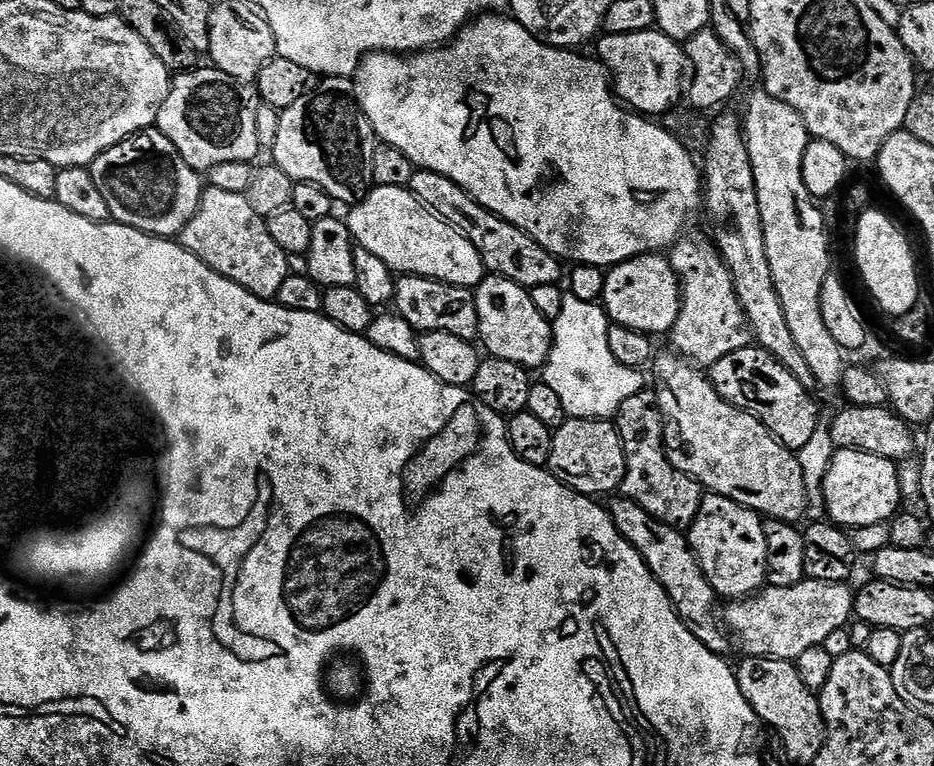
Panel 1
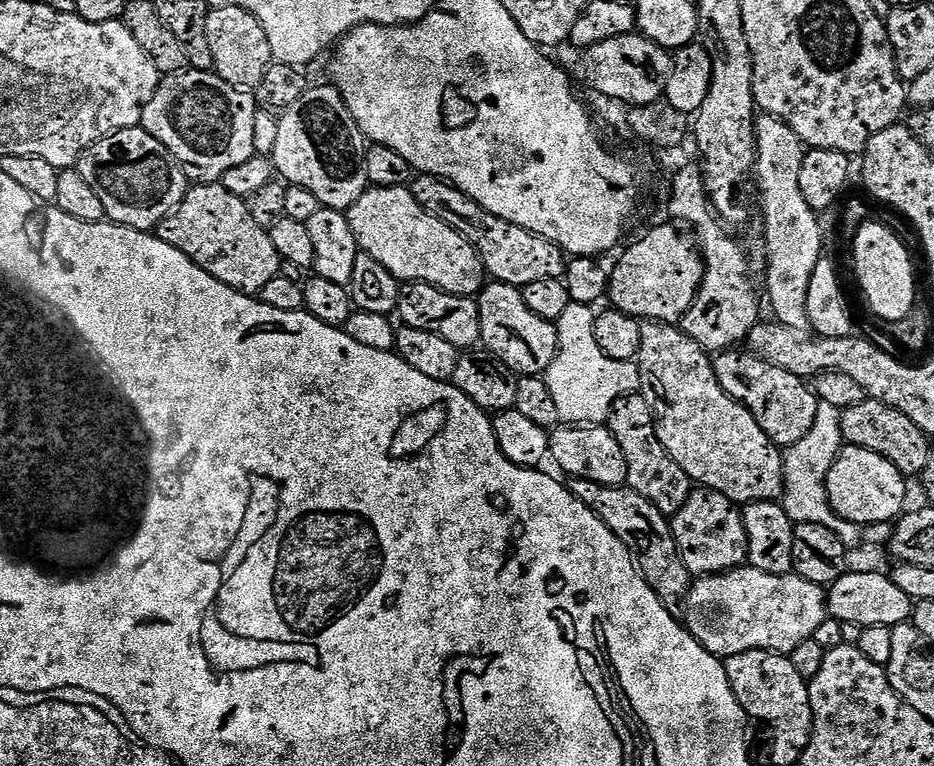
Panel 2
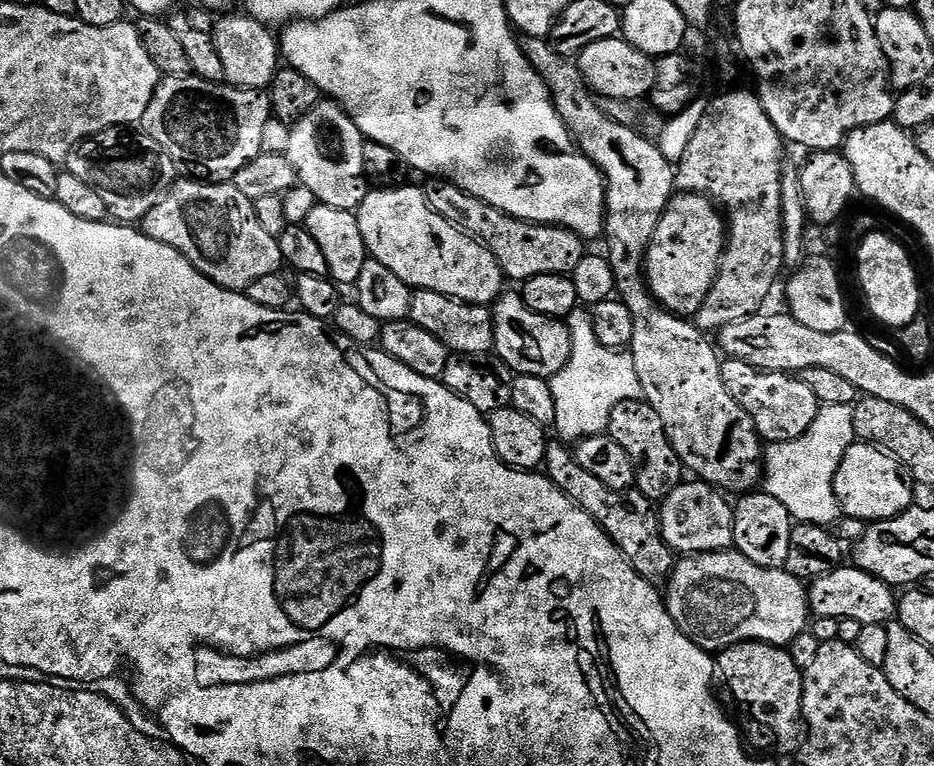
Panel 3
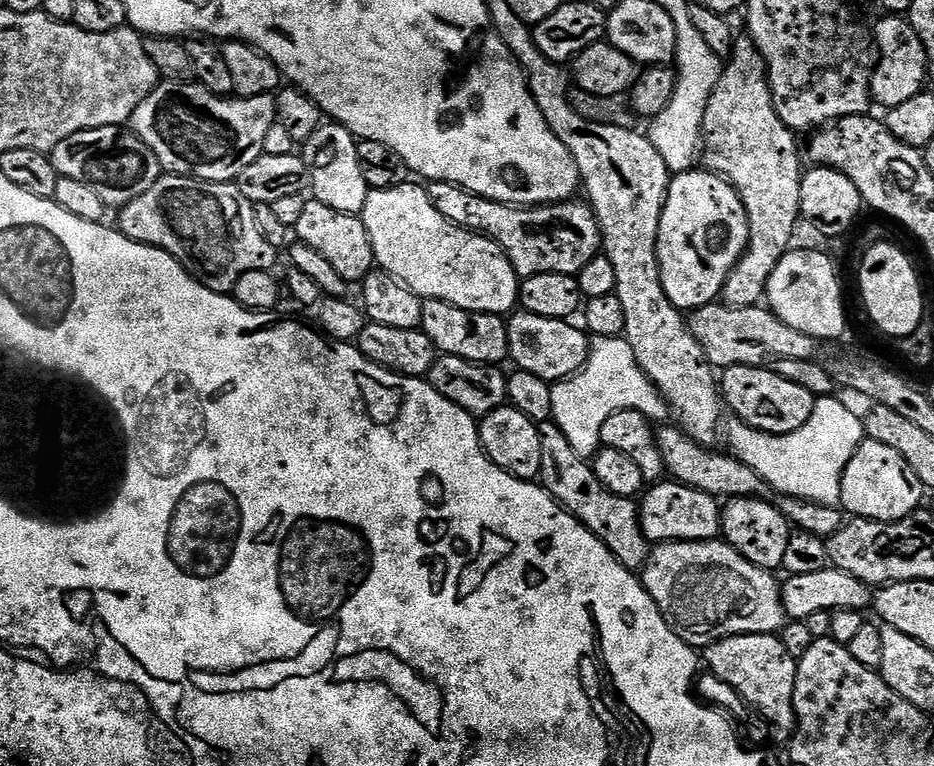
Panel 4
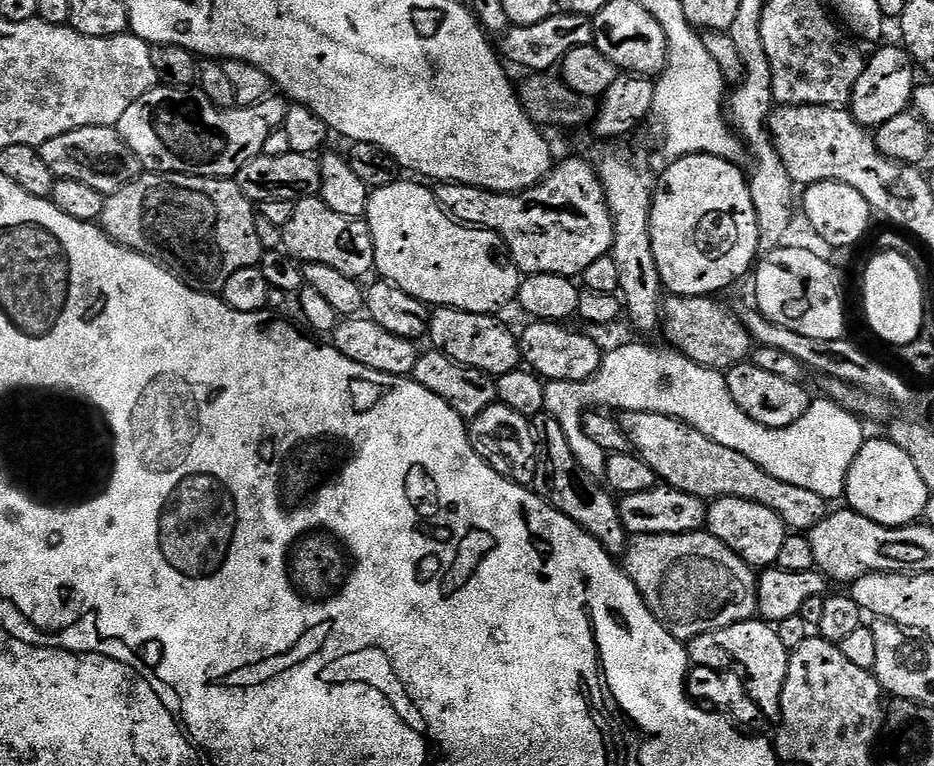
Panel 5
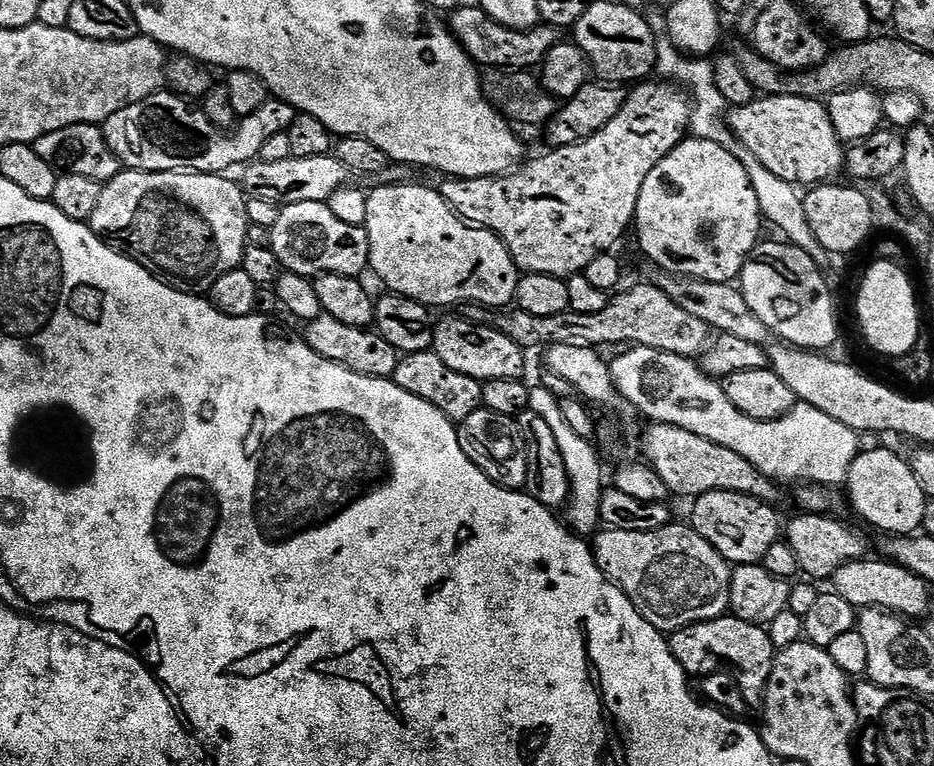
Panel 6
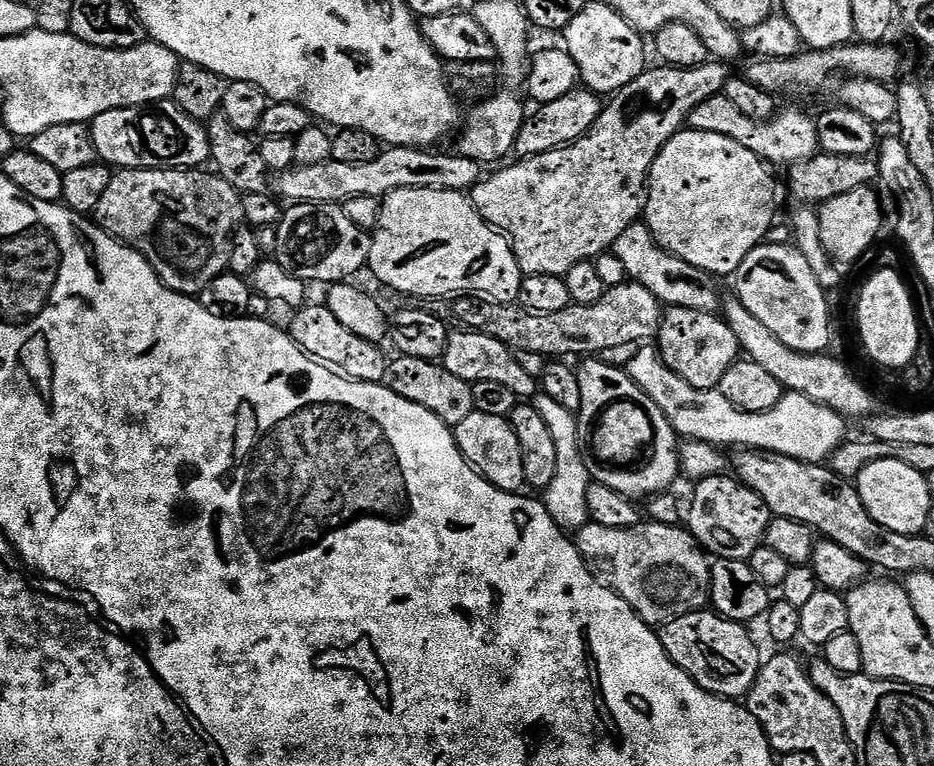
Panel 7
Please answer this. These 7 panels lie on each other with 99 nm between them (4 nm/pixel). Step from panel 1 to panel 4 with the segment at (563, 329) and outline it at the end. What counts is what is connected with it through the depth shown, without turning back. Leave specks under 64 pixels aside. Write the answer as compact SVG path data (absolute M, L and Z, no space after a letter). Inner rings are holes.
M618 336L595 337L583 368L575 376L552 384L552 420L562 430L572 449L585 458L591 457L600 444L602 422L606 422L610 414L631 408L653 422L669 415L668 405L638 366L627 340Z

